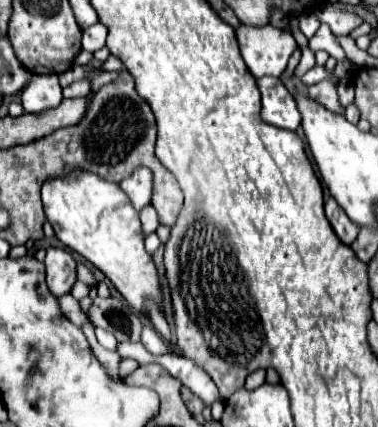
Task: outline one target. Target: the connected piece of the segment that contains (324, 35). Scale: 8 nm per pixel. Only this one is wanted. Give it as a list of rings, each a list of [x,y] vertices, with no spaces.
[[[322,23],[317,30],[316,34],[309,39],[309,49],[316,53],[319,50],[324,50],[329,55],[335,58],[338,62],[346,59],[345,53],[341,46],[335,41],[329,26]]]

